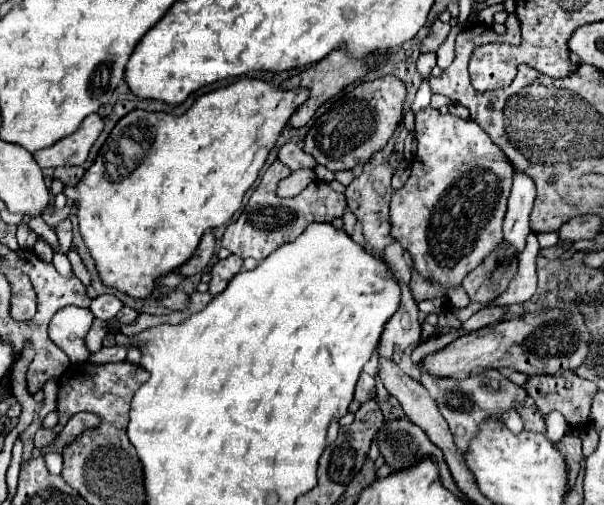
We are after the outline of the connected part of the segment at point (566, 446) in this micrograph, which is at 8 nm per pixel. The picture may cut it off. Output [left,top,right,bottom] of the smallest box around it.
[555,435,583,489]

